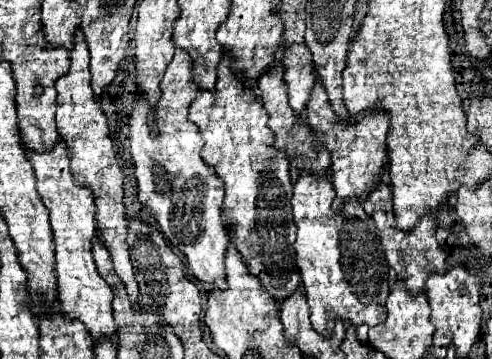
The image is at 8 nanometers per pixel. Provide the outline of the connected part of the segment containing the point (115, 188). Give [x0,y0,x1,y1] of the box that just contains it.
[55,71,139,307]

